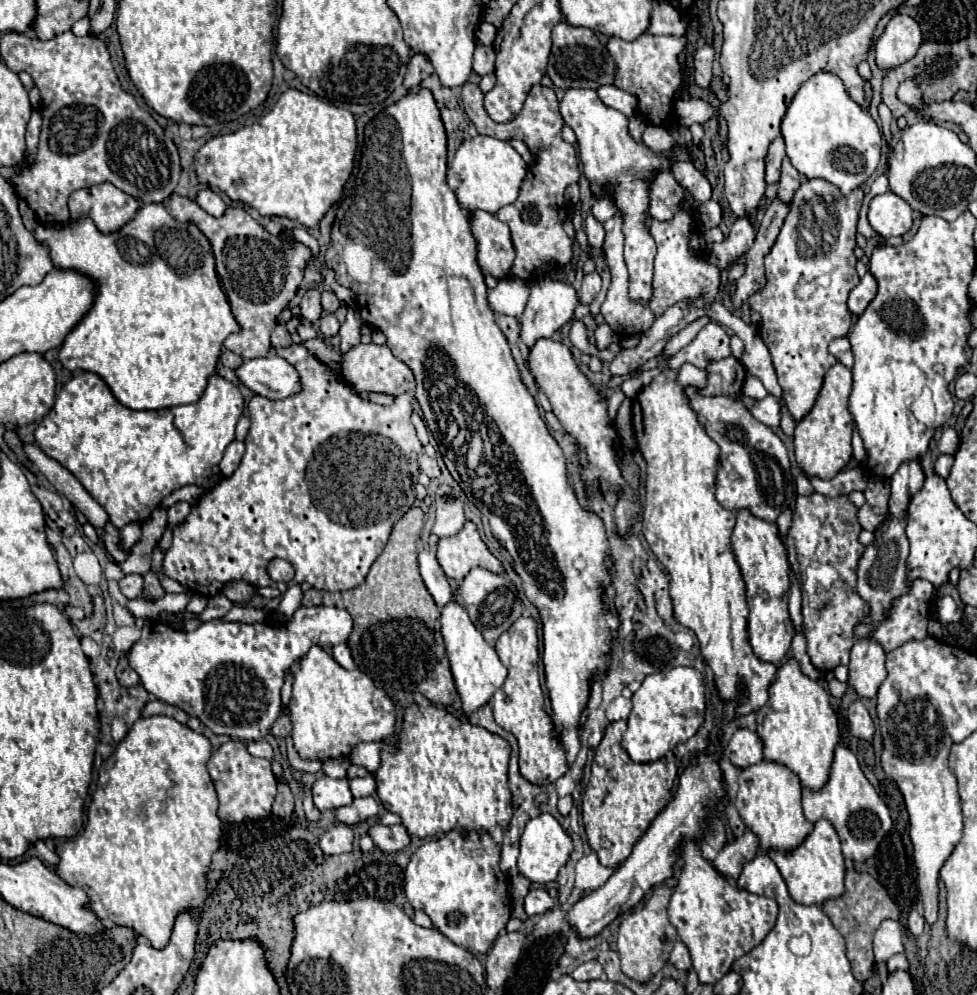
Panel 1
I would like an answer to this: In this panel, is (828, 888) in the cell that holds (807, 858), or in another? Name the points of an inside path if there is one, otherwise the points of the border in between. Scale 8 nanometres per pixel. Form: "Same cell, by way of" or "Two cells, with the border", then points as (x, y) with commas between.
Same cell, by way of (833, 885)

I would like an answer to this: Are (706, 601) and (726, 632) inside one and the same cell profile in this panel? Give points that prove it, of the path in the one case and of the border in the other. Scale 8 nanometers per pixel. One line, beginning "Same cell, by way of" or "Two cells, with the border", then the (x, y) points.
Same cell, by way of (724, 615)

